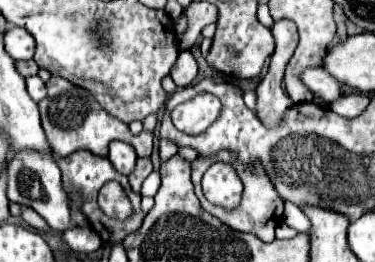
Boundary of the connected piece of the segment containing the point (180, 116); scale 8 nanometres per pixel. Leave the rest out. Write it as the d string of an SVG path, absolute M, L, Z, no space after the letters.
M210 93L196 95L194 99L178 105L172 111L172 123L188 135L198 135L216 121L220 107L222 105L220 105L218 97L214 97Z

